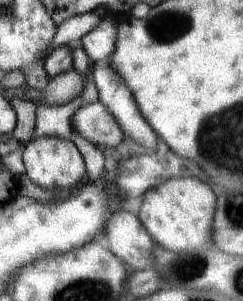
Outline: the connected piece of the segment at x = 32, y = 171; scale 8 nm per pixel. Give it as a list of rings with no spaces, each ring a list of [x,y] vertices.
[[[39,137],[31,140],[30,142],[23,144],[23,153],[21,153],[22,163],[25,165],[27,177],[39,187],[45,189],[62,189],[65,195],[65,189],[76,186],[80,183],[81,179],[85,177],[86,166],[83,162],[81,153],[77,150],[77,147],[72,143],[71,140],[62,139],[61,137]]]

